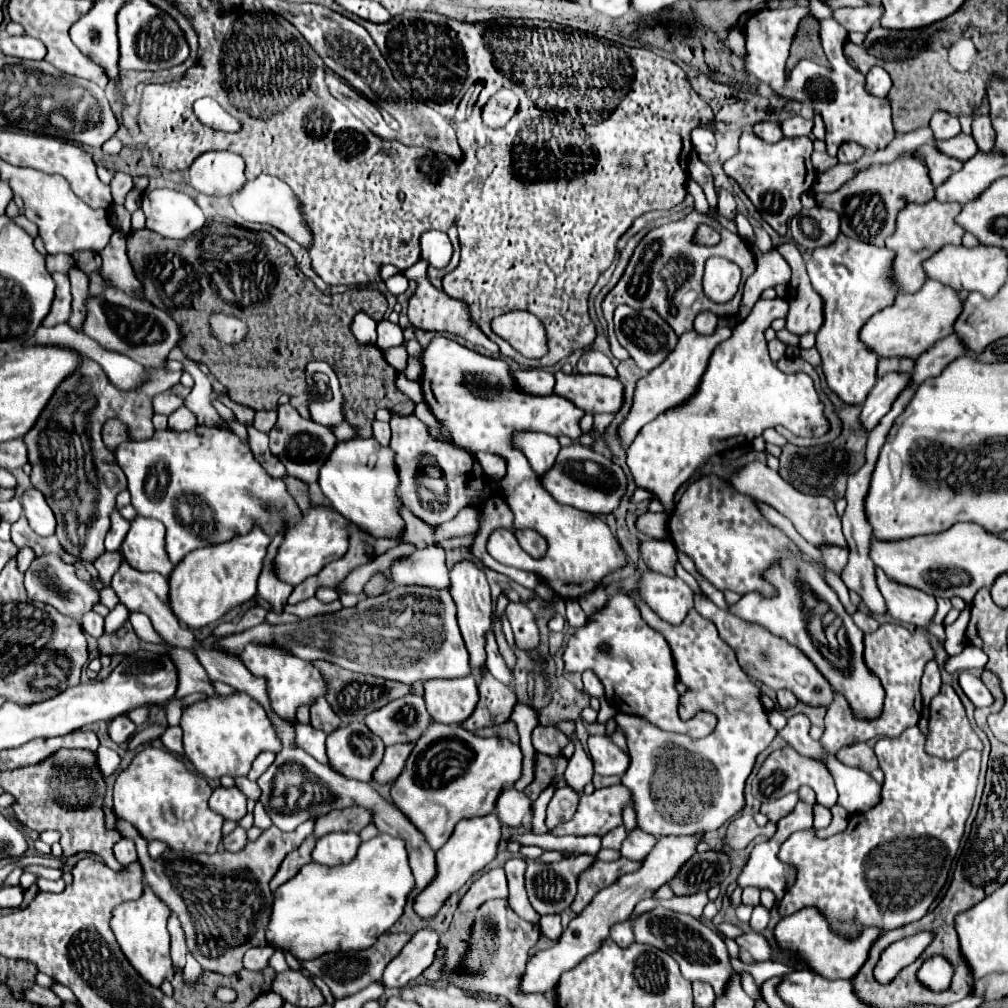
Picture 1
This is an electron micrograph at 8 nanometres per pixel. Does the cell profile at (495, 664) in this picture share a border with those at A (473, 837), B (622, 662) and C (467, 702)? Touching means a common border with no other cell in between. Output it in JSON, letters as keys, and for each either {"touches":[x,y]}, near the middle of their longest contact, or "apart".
{"A":"apart","B":"apart","C":"apart"}

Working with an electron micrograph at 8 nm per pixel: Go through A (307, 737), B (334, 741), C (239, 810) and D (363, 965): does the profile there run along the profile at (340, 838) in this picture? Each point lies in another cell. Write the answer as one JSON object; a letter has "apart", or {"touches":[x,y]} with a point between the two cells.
{"A":"apart","B":"apart","C":"apart","D":"apart"}

